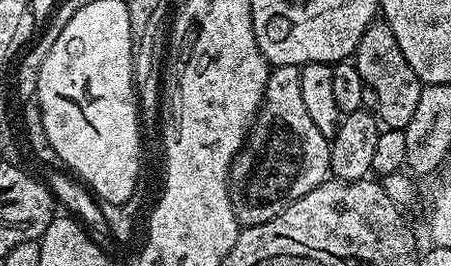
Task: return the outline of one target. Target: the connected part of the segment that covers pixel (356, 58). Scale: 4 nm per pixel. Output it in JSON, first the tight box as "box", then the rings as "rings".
{"box":[352,21,423,131],"rings":[[[385,21],[370,24],[364,37],[360,37],[360,45],[352,56],[352,62],[358,66],[360,77],[365,81],[367,88],[376,93],[376,114],[381,126],[392,131],[403,130],[415,115],[423,82],[416,77],[412,65],[408,65],[392,29]]]}

